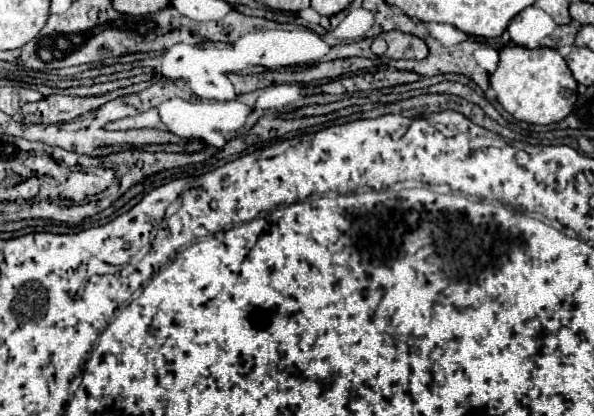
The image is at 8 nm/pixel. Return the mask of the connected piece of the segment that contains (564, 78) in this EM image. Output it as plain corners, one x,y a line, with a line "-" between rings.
504,47
500,51
498,69
490,75
490,85
496,91
498,103
514,115
518,121
534,123
534,125
550,125
562,121
566,113
574,107
576,101
576,81
570,77
570,69
566,69
564,57
556,49
538,47
538,49
522,49
522,47

